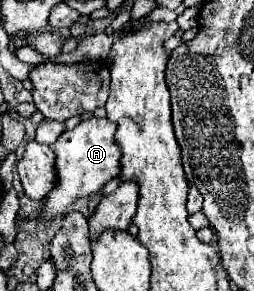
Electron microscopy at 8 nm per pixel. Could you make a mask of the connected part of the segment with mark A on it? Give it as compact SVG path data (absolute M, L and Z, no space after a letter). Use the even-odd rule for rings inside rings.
M88 118L88 120L82 120L74 130L66 130L60 134L60 138L54 142L58 184L52 190L52 194L44 198L44 212L42 212L44 222L48 222L52 216L66 214L78 198L86 198L102 192L106 182L120 176L122 154L114 140L114 132L116 132L116 124L112 120Z

